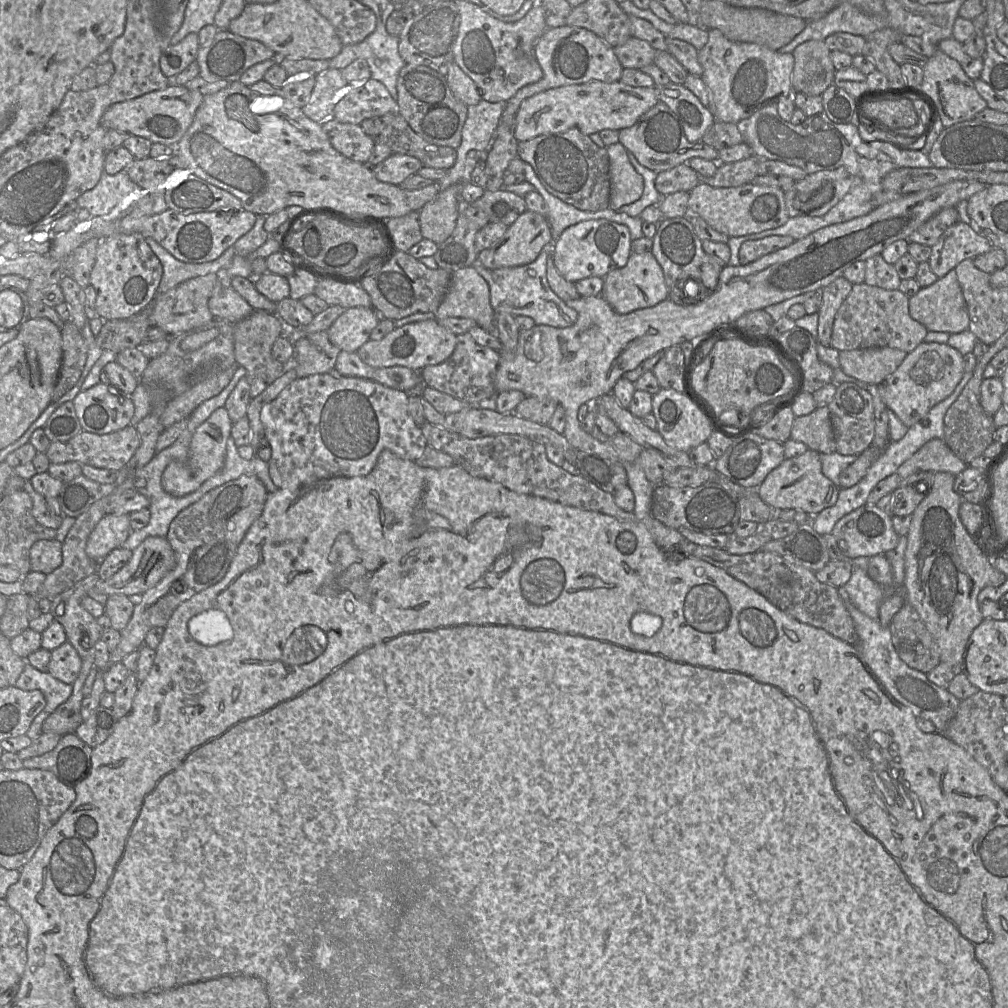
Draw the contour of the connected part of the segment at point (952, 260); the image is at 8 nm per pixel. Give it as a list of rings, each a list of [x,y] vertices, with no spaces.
[[[957,221],[951,225],[931,247],[928,264],[941,278],[965,259],[973,259],[992,249],[990,241],[975,232],[967,223]]]

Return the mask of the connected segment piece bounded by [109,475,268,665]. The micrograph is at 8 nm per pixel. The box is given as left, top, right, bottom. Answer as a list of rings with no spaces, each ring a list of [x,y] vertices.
[[[243,475],[210,490],[200,500],[181,511],[174,518],[166,539],[173,550],[175,565],[155,586],[141,595],[141,600],[135,605],[130,621],[120,631],[120,643],[110,653],[109,665],[121,662],[125,656],[139,650],[145,645],[145,637],[150,629],[154,627],[164,628],[180,604],[224,578],[246,532],[261,515],[267,496],[268,490],[255,475]]]

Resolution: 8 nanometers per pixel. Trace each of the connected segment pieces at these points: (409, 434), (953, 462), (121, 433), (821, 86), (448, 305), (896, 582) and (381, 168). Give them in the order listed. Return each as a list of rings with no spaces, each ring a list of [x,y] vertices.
[[[335,373],[296,378],[260,412],[265,439],[271,447],[269,475],[279,489],[297,489],[319,480],[356,477],[369,474],[380,453],[388,449],[402,459],[415,461],[424,452],[427,441],[408,411],[409,394],[372,380],[341,377]]]
[[[934,438],[906,460],[896,473],[902,479],[916,471],[948,472],[956,476],[968,465],[953,453],[943,439]]]
[[[128,425],[121,430],[103,435],[83,430],[66,442],[51,442],[45,454],[52,464],[78,462],[82,465],[119,471],[129,463],[139,445],[140,436],[135,426]]]
[[[809,40],[798,45],[792,55],[792,92],[821,96],[833,84],[836,72],[830,50],[823,41]]]
[[[473,267],[451,273],[449,288],[434,315],[436,319],[471,318],[495,336],[495,311],[490,303],[489,285]]]
[[[899,536],[897,546],[886,554],[857,557],[852,559],[852,574],[849,581],[842,586],[850,602],[862,613],[878,620],[879,607],[885,598],[902,590],[905,579],[905,550],[907,537]]]
[[[392,153],[381,163],[371,167],[375,177],[385,183],[401,184],[422,167],[421,161],[413,156]]]

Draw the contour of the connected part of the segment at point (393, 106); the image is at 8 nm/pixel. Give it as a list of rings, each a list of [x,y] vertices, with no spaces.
[[[373,78],[367,81],[349,82],[349,92],[335,105],[333,117],[342,123],[360,124],[372,116],[392,112],[398,114],[398,105],[386,86]]]

